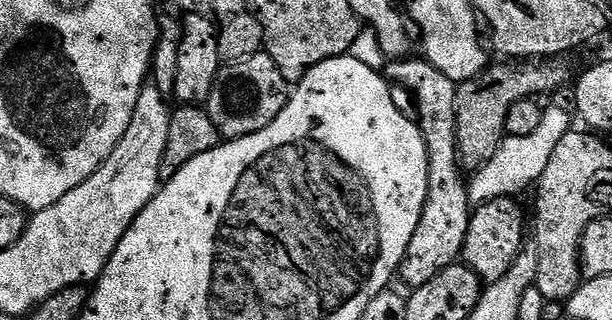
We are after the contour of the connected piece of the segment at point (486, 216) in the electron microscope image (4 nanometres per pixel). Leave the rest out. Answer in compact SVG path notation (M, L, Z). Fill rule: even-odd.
M514 197L490 200L490 202L474 207L469 220L469 232L465 232L465 244L463 245L462 261L474 272L479 281L484 284L490 284L501 280L501 276L505 276L505 272L509 272L509 268L513 264L513 260L517 260L519 253L525 248L523 237L529 234L529 218L523 215L523 210L517 204L518 201Z

